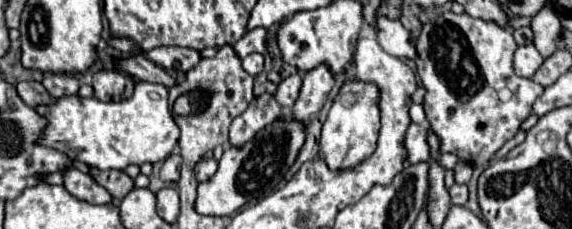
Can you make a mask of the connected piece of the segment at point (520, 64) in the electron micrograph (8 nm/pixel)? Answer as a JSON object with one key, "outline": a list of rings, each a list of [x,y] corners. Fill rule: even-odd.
{"outline":[[[525,44],[525,46],[519,46],[519,48],[515,50],[513,68],[515,68],[515,74],[517,74],[517,76],[531,78],[531,76],[535,74],[535,70],[539,70],[541,64],[543,64],[543,58],[541,58],[541,54],[535,50],[533,44]]]}

